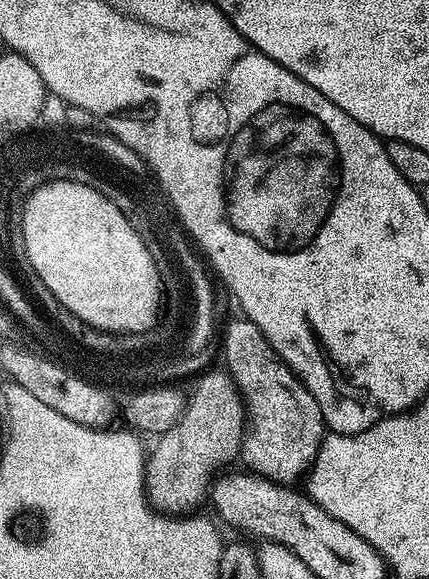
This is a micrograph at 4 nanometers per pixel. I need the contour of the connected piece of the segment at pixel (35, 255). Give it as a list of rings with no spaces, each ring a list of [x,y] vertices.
[[[50,180],[24,199],[20,232],[23,256],[25,260],[29,259],[28,267],[43,280],[43,286],[51,290],[60,307],[66,308],[84,323],[118,334],[145,332],[157,323],[163,308],[163,291],[156,264],[143,238],[135,232],[118,206],[103,193],[75,181]]]

